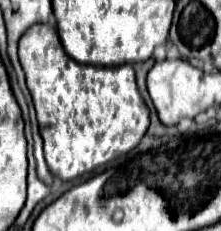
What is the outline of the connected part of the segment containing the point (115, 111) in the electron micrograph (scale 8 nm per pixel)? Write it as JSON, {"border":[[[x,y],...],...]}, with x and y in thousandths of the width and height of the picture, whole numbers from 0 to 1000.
{"border":[[[167,100],[140,126],[122,126],[122,143],[104,143],[104,160],[86,169],[86,264],[113,307],[122,377],[167,481],[204,697],[249,766],[267,766],[276,784],[348,775],[529,688],[538,671],[584,662],[602,636],[629,628],[638,593],[674,550],[674,481],[620,394],[611,307],[593,281],[430,290],[430,281],[348,273],[294,229],[240,100]]]}

